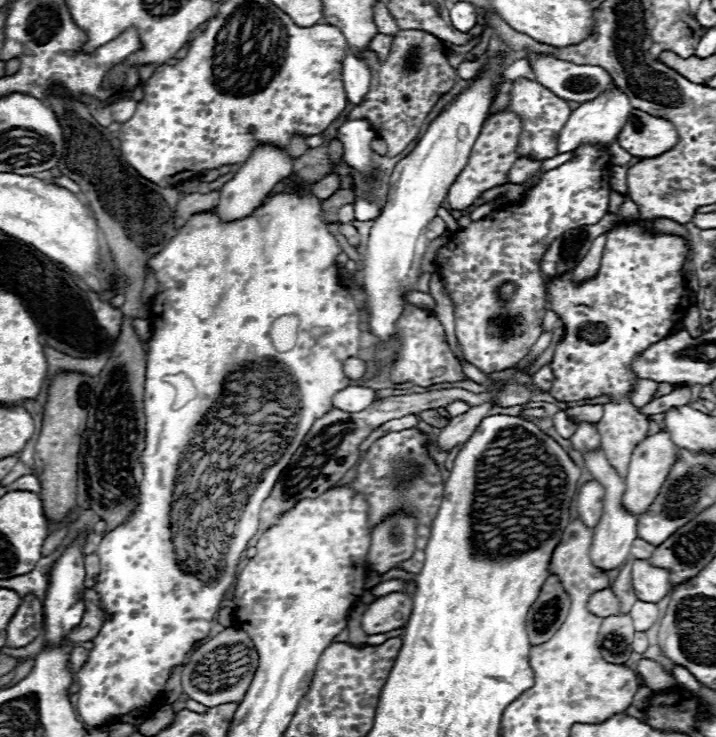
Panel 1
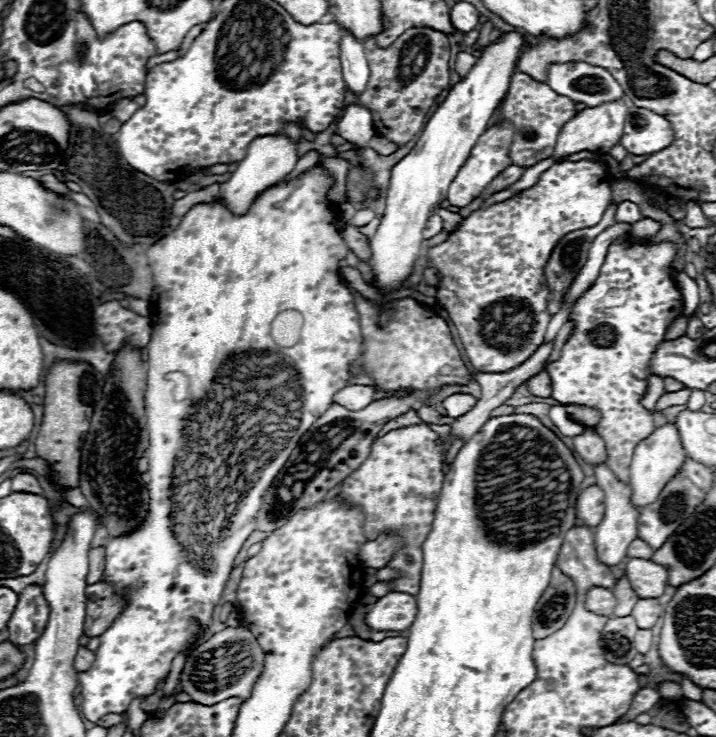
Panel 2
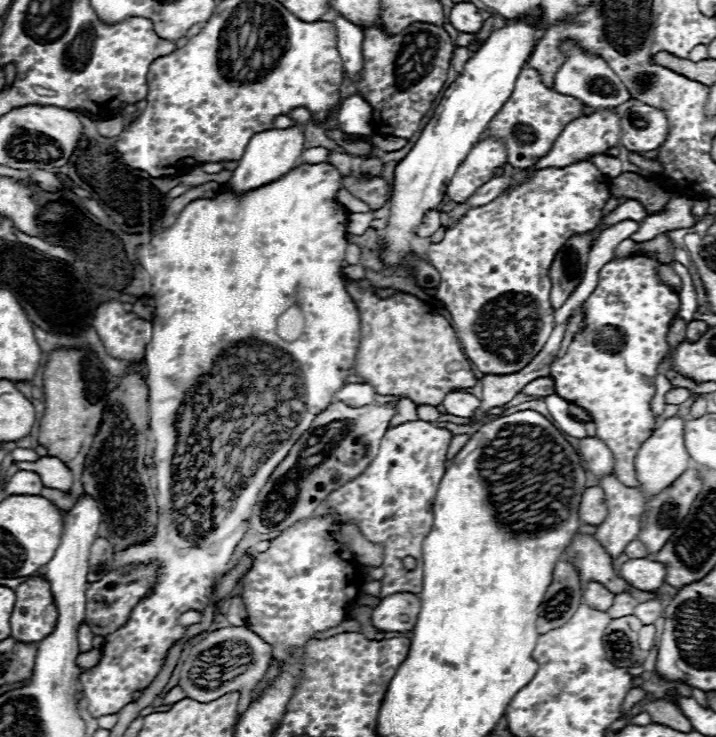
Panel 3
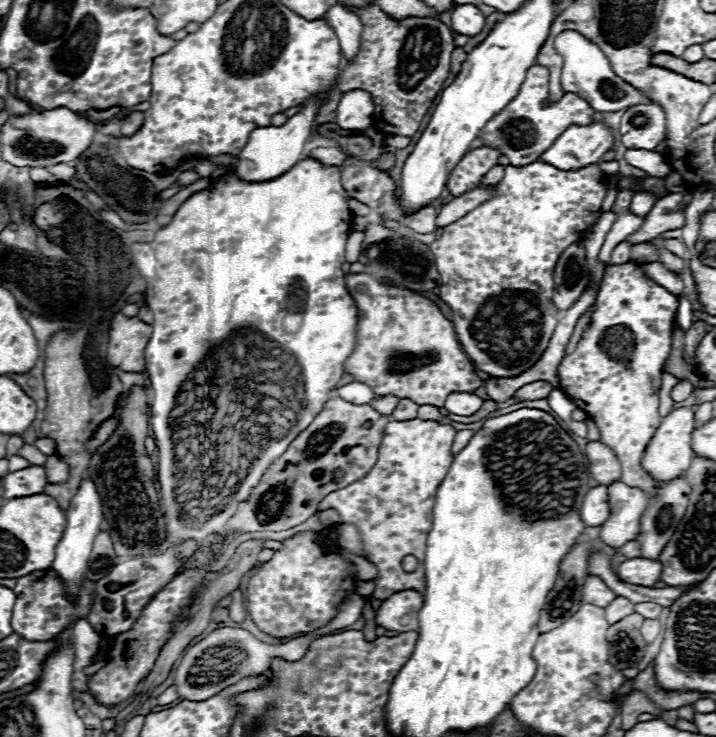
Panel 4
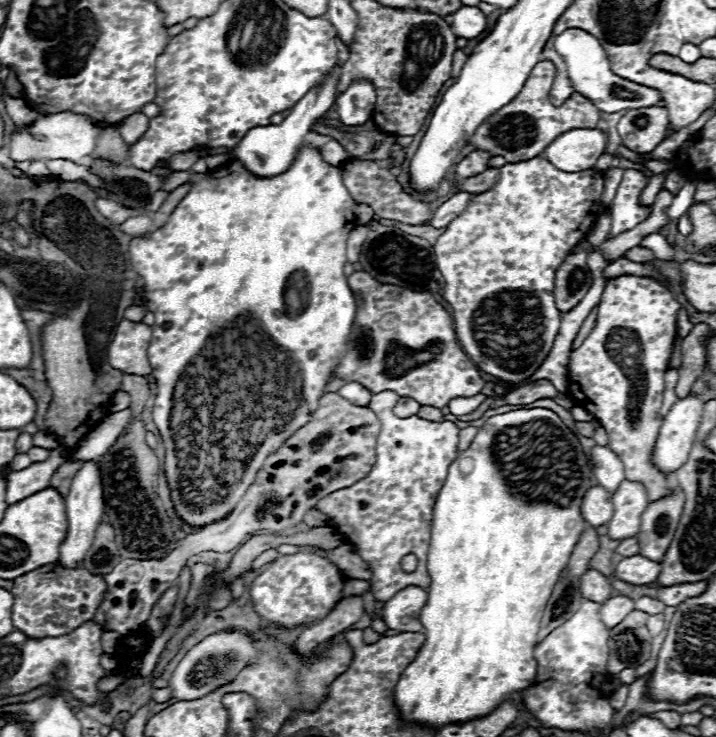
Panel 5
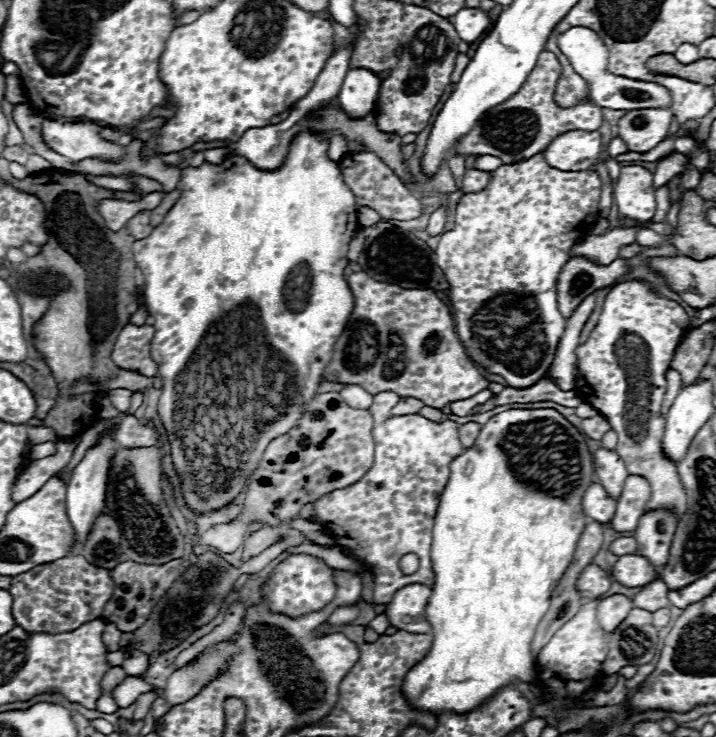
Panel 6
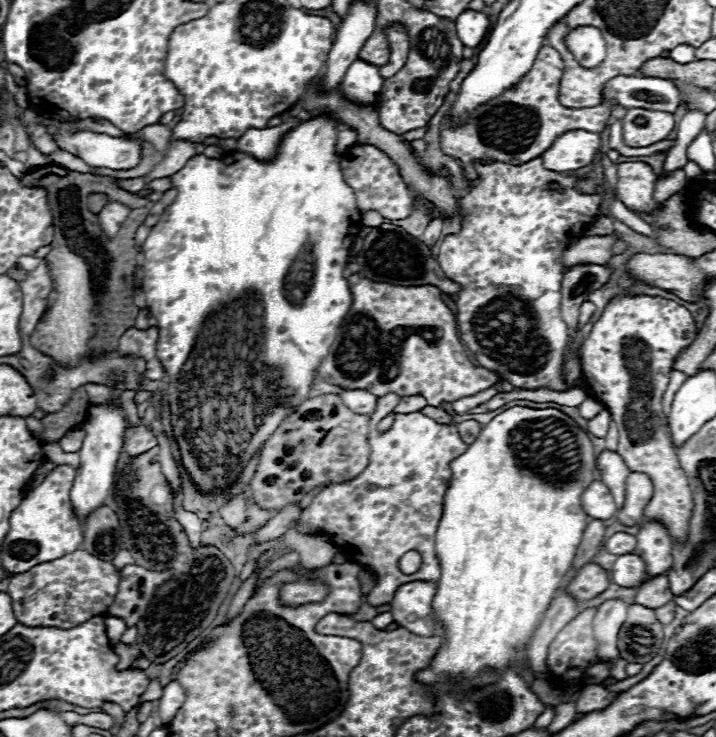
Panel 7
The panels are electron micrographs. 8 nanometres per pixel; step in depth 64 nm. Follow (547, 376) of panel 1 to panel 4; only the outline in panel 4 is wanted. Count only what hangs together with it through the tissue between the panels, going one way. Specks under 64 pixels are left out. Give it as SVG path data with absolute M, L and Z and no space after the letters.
M538 380L538 382L532 382L528 386L522 386L520 390L516 390L516 398L526 402L526 400L540 400L540 398L548 398L548 394L552 392L552 384L550 382L544 382L544 380Z

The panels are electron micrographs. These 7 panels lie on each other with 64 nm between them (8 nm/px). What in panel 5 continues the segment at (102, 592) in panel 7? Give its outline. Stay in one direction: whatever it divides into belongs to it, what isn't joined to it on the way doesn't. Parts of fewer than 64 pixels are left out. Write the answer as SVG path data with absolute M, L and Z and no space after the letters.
M58 562L40 566L20 578L14 578L10 590L14 594L12 606L12 624L16 630L22 630L30 638L58 636L78 628L80 624L94 618L100 602L106 594L104 576L88 572L82 564L76 568L66 568Z

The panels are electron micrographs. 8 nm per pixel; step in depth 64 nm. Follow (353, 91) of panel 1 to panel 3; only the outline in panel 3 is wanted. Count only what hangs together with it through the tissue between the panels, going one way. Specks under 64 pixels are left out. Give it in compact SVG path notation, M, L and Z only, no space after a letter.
M336 12L334 28L338 34L338 50L344 64L346 76L356 76L362 66L362 28L350 20L346 20L342 14Z

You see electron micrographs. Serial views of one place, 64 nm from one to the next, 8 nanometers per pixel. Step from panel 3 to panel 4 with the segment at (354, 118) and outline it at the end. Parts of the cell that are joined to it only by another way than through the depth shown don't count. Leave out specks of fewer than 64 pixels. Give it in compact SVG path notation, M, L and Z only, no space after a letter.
M350 90L342 96L336 110L336 122L346 130L366 130L372 124L374 100L366 90Z

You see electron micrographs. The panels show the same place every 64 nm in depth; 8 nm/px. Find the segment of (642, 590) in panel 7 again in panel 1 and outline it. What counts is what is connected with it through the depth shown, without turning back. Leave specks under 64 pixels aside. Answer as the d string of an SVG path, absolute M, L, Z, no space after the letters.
M638 600L632 610L630 610L630 616L634 620L634 626L638 632L646 632L648 628L652 628L658 618L660 618L660 610L658 610L658 604L654 602L642 602Z

